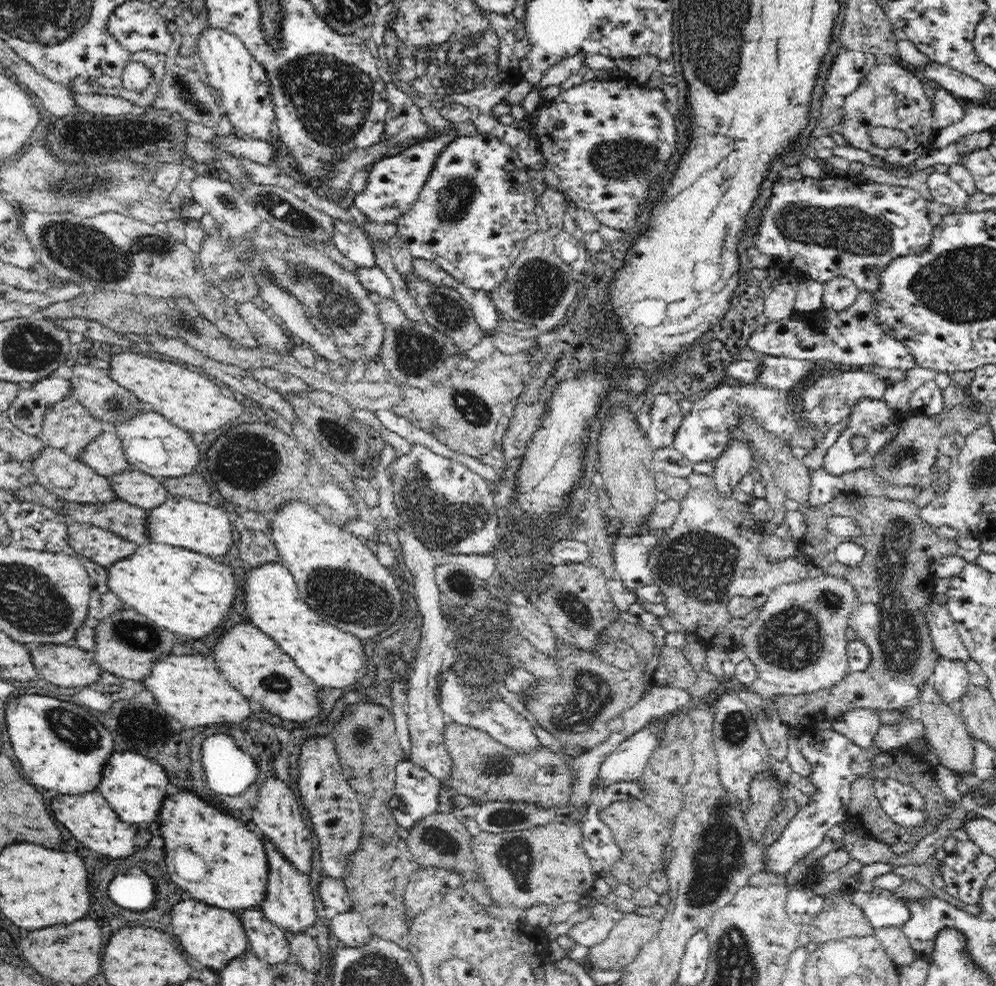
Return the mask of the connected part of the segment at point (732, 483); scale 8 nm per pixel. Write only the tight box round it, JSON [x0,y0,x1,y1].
[712,441,753,499]

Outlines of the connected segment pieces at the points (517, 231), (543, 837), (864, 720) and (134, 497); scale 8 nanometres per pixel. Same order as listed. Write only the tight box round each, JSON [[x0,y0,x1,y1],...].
[[396,132,540,292],[472,823,597,908],[831,708,881,748],[108,468,170,512]]

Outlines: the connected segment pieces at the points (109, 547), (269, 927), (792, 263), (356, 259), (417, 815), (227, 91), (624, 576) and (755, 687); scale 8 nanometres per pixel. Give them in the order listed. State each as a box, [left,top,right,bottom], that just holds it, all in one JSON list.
[[69,521,139,568],[238,909,292,965],[753,168,933,291],[335,221,378,270],[390,760,440,832],[195,22,276,139],[611,532,659,591],[739,573,859,698]]

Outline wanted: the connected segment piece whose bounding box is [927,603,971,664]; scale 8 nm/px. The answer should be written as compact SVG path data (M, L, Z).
M945 603L932 604L932 612L928 614L927 620L930 637L934 642L940 660L952 660L966 664L971 660L970 652L964 645L960 634L950 617L949 609Z

